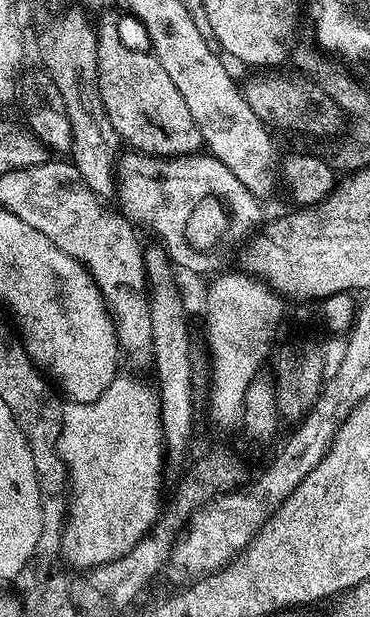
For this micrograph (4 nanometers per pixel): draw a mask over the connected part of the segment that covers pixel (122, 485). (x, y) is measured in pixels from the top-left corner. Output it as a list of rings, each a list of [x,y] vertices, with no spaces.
[[[118,377],[114,379],[113,384],[109,386],[109,389],[103,393],[103,397],[99,397],[93,403],[74,403],[72,401],[66,402],[62,409],[62,433],[58,439],[58,447],[57,451],[61,455],[62,461],[65,463],[65,472],[68,475],[67,482],[67,500],[68,500],[68,508],[67,508],[67,516],[64,520],[64,531],[62,533],[61,539],[61,550],[60,550],[60,558],[62,560],[66,559],[67,562],[70,563],[70,568],[73,569],[90,569],[99,566],[103,566],[105,563],[113,562],[117,558],[123,558],[125,554],[130,554],[132,549],[134,549],[136,543],[140,541],[145,536],[148,536],[152,531],[153,526],[157,523],[159,519],[159,512],[157,513],[157,509],[161,505],[161,466],[167,463],[166,456],[166,448],[164,443],[162,442],[162,431],[161,431],[161,421],[160,421],[160,405],[158,403],[158,396],[155,394],[154,388],[152,386],[149,387],[145,383],[140,383],[137,379],[124,379],[124,377]]]

